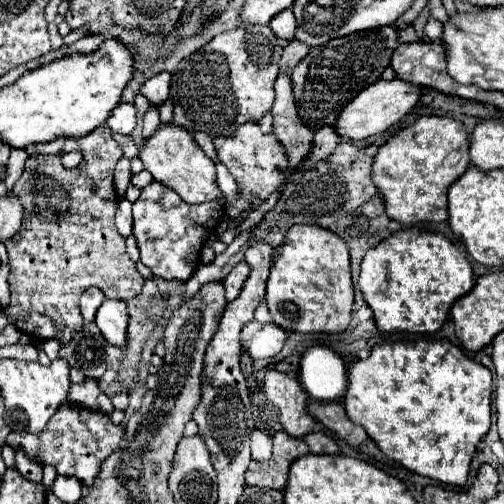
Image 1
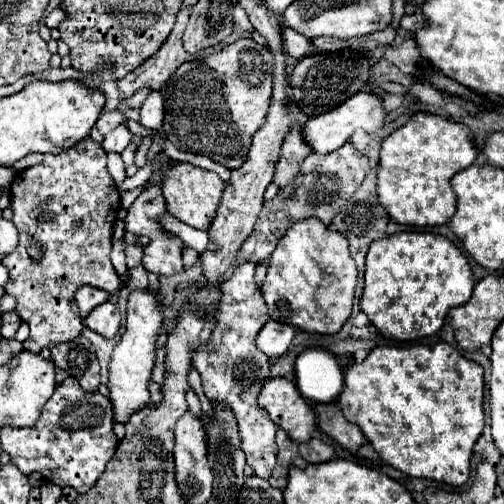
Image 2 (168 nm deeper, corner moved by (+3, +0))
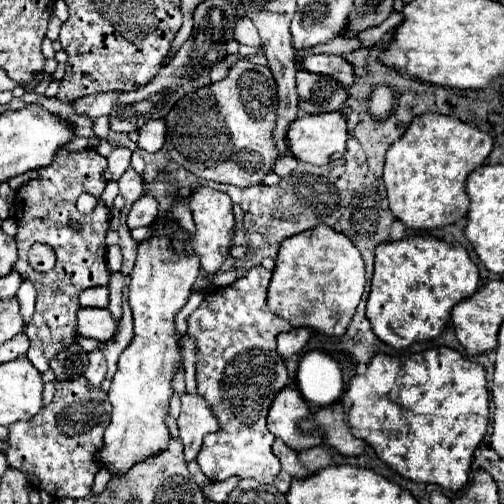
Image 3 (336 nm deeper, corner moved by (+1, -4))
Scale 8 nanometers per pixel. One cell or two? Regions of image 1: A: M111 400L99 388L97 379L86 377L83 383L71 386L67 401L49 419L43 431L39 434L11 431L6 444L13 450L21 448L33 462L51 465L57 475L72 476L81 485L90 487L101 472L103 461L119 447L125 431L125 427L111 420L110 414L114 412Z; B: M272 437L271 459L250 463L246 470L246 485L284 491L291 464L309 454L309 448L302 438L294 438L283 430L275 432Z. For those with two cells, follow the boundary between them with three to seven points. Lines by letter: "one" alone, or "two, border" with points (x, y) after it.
A: two, border (67, 401), (88, 408), (109, 415)
B: one

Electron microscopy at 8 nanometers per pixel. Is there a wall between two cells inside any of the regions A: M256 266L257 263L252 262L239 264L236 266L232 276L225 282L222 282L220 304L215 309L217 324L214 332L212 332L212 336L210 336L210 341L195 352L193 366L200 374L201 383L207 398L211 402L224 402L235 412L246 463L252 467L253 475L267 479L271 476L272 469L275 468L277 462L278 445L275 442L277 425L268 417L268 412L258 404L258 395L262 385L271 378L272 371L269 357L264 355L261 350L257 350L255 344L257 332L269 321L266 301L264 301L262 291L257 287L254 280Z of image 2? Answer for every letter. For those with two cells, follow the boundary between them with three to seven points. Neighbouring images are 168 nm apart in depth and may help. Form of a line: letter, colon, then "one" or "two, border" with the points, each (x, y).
A: one

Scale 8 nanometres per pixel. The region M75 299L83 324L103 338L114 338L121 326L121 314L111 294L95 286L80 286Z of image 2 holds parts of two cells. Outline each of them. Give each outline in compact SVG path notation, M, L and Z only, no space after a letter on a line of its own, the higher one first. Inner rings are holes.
M85 285L80 286L80 288L76 290L75 299L80 317L86 319L88 314L90 314L94 308L100 306L100 304L104 304L104 302L111 301L113 296L95 286Z
M114 299L100 304L83 319L83 324L103 338L114 338L121 326L121 314L116 306Z

